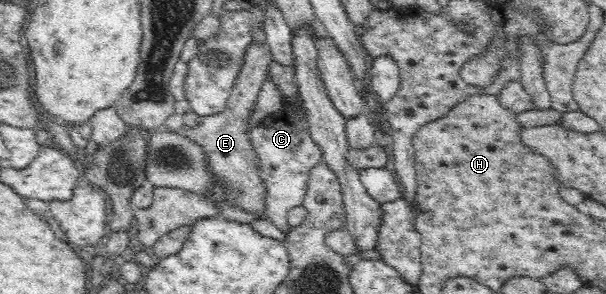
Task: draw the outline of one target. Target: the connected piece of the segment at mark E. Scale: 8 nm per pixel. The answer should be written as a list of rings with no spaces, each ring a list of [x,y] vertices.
[[[251,44],[250,48],[246,50],[246,58],[244,58],[244,64],[240,69],[237,76],[236,86],[234,86],[234,92],[230,96],[230,100],[226,105],[226,108],[221,113],[214,115],[206,115],[201,117],[199,122],[194,127],[185,125],[182,130],[189,139],[192,139],[194,143],[202,147],[202,151],[207,157],[207,168],[212,173],[212,186],[208,188],[208,191],[204,194],[196,194],[196,192],[190,192],[190,190],[184,190],[182,188],[164,188],[162,186],[152,189],[153,191],[153,205],[145,209],[135,208],[134,227],[138,230],[138,238],[142,244],[147,247],[153,247],[156,241],[166,233],[179,229],[180,227],[193,226],[193,224],[199,219],[204,217],[222,217],[223,212],[221,208],[228,203],[228,205],[234,205],[238,209],[242,209],[248,213],[256,213],[256,215],[265,214],[265,198],[267,197],[267,188],[265,188],[265,182],[261,178],[262,161],[258,157],[258,153],[254,150],[253,144],[250,144],[250,138],[248,138],[248,132],[250,132],[250,124],[248,124],[249,118],[253,116],[259,93],[263,89],[265,81],[265,68],[268,68],[268,62],[272,59],[271,51],[268,46],[258,46],[258,44]]]

